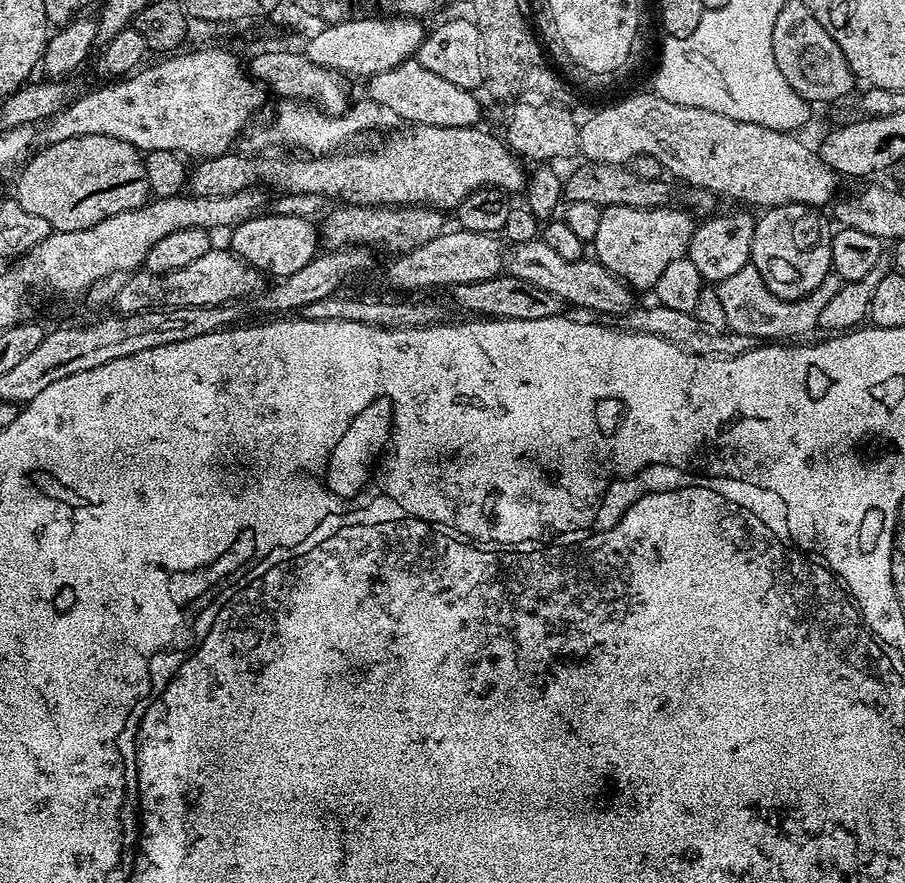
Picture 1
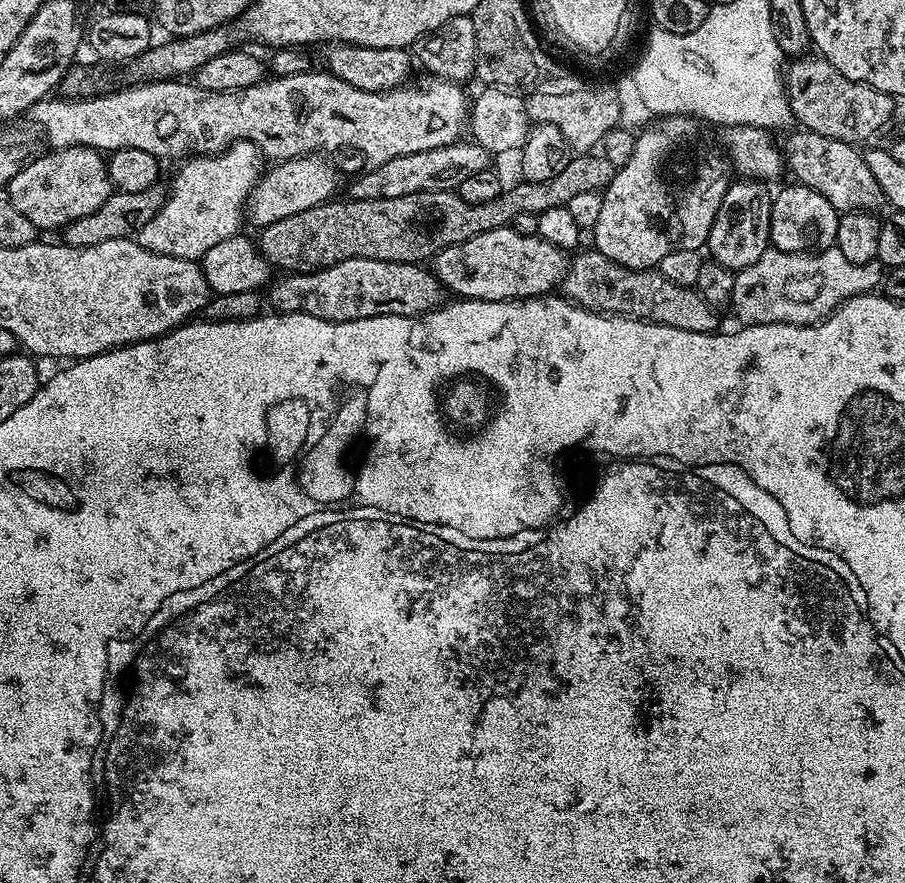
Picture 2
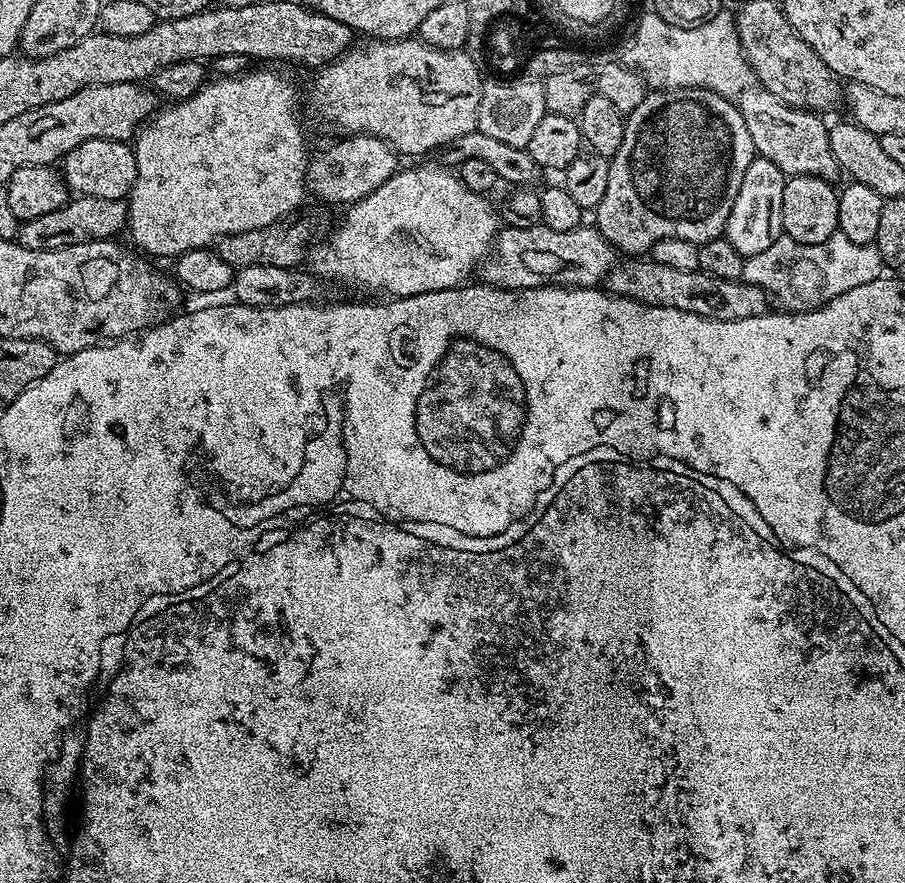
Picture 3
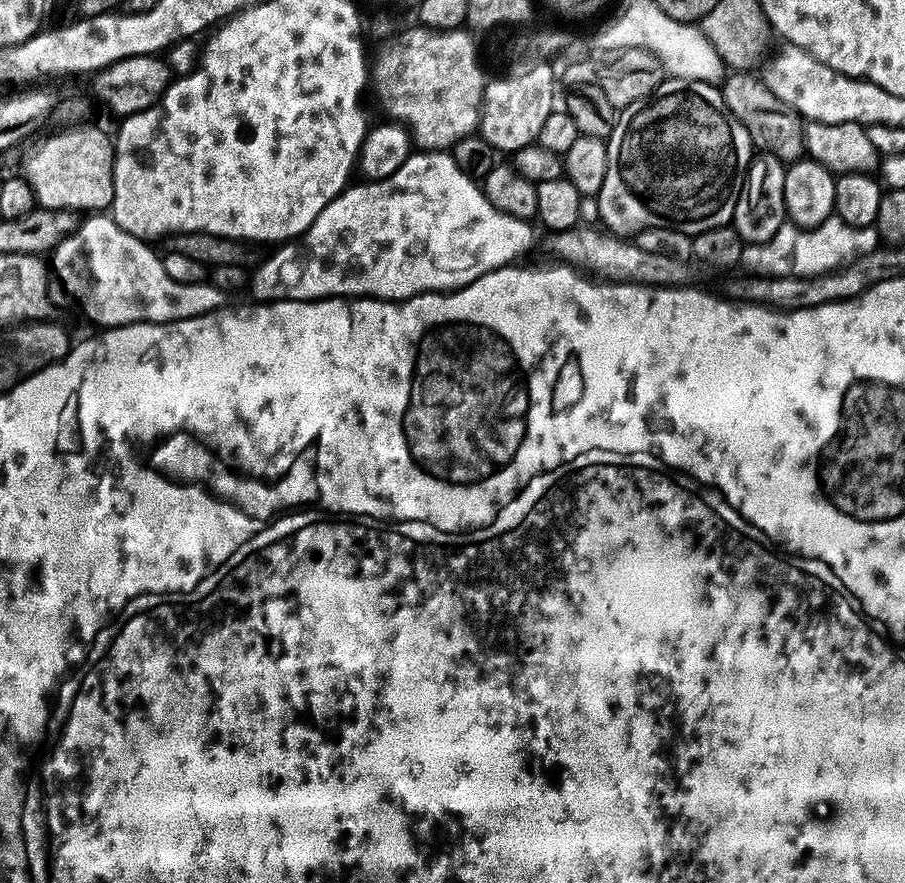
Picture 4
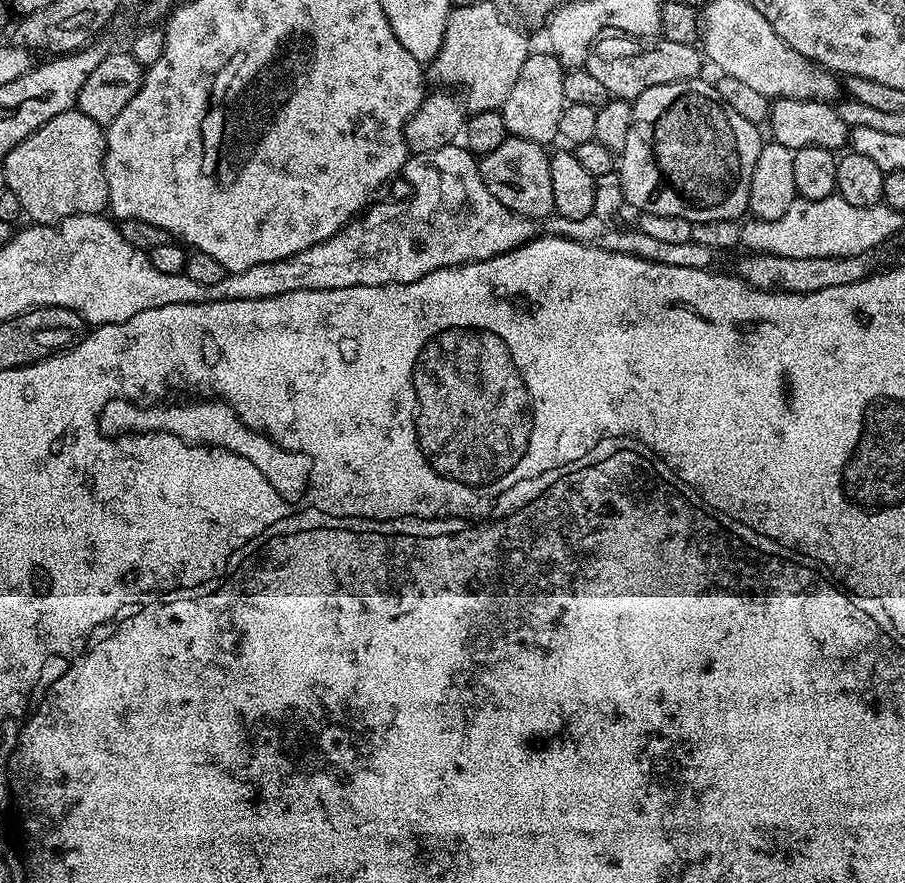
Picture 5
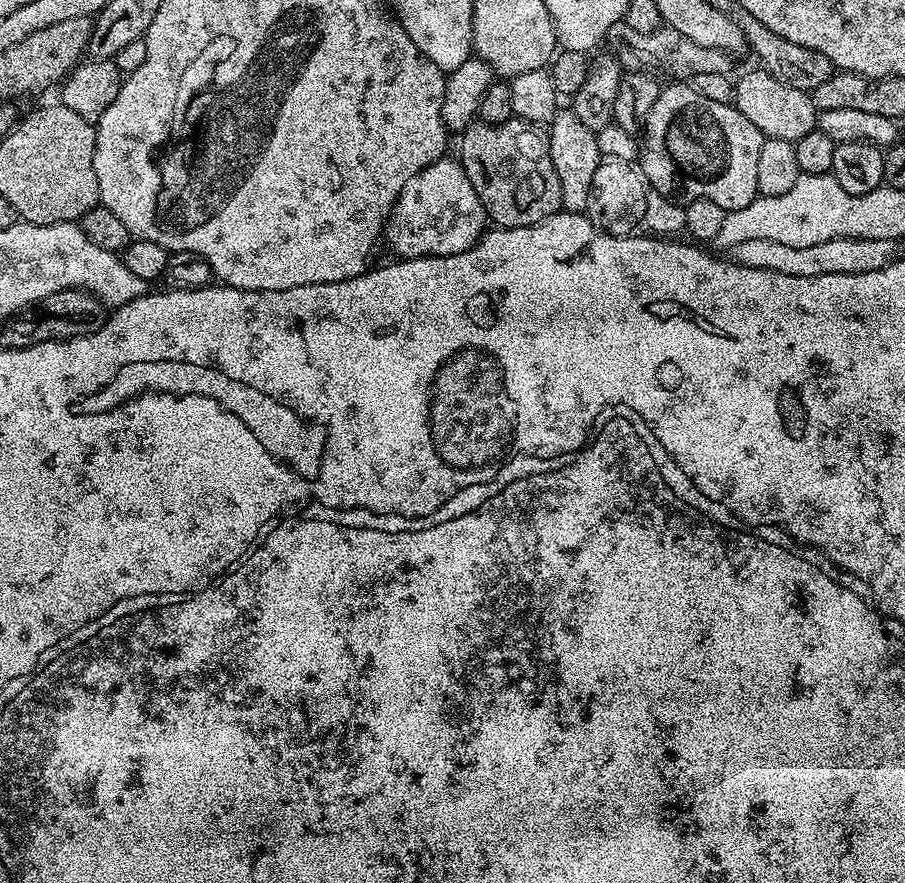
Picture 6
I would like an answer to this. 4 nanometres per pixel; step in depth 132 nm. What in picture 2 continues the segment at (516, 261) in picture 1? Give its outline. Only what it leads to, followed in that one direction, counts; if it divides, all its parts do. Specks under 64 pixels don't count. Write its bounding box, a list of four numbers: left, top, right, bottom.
[562,251,721,332]

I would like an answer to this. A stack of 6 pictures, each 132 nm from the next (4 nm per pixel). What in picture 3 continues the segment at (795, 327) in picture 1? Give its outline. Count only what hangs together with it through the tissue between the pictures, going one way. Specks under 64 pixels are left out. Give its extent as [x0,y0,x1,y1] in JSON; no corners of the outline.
[742,234,882,312]

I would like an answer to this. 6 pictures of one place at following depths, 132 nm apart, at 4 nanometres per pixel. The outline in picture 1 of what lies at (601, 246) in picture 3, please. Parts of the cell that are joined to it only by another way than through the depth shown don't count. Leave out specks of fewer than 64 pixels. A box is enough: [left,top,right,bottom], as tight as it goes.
[388,230,505,294]

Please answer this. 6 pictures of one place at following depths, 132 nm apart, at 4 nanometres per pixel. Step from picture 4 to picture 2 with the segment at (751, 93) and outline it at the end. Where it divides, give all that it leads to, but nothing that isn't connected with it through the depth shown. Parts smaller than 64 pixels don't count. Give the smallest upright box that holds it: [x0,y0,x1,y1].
[782,130,885,214]

